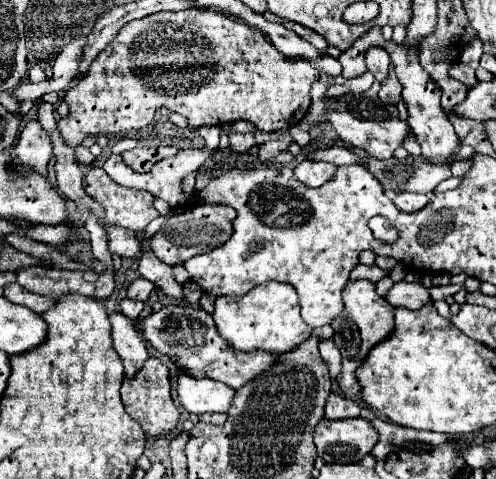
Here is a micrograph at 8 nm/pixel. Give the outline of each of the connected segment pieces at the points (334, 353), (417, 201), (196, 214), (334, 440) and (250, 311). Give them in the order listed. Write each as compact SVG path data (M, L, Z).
M332 339L320 343L320 355L330 365L330 377L336 379L340 375L340 371L342 371L342 357L340 357L340 351L336 349L336 345L334 345Z
M398 193L394 203L400 211L406 211L406 213L414 213L414 211L420 211L422 207L426 207L428 203L428 195L424 193Z
M198 205L198 207L190 207L186 211L180 211L178 215L170 217L162 229L150 237L150 249L154 251L154 255L168 263L184 263L194 255L200 253L208 253L216 247L220 247L224 241L230 239L232 235L232 221L236 217L236 211L226 207L226 205Z
M322 419L314 429L314 445L326 463L358 463L380 441L368 419Z
M268 281L248 291L242 297L218 297L214 309L214 321L220 337L238 351L262 349L268 353L286 353L304 343L312 329L300 317L298 295L292 285Z

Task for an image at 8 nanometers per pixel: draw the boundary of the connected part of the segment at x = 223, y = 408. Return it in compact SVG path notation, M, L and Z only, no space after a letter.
M180 373L178 377L178 399L188 409L188 413L200 415L208 411L226 413L232 405L234 391L232 387L210 381L210 379L196 379L188 373Z

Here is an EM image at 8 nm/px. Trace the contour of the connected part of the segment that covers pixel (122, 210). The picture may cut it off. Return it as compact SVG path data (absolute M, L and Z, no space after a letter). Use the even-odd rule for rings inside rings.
M90 167L84 183L86 193L106 209L108 223L122 225L130 231L142 231L152 219L158 217L158 211L152 205L152 193L116 185L102 167Z

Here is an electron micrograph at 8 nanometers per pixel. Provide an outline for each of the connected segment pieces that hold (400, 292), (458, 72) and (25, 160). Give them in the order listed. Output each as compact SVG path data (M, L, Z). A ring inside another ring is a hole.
M398 281L392 285L392 289L386 295L386 301L392 307L406 307L406 309L420 309L430 301L430 293L420 283L408 283Z
M452 63L452 67L450 67L450 71L448 71L448 73L450 73L454 79L462 81L464 85L468 85L468 87L476 85L476 75L474 75L474 69L470 69L470 67L462 65L462 63Z
M38 119L24 125L10 155L14 155L14 163L20 173L24 173L24 169L38 169L46 175L46 165L52 159L52 139Z

